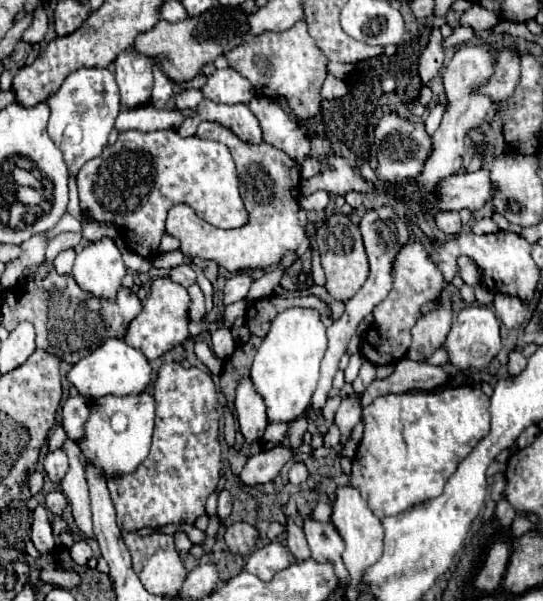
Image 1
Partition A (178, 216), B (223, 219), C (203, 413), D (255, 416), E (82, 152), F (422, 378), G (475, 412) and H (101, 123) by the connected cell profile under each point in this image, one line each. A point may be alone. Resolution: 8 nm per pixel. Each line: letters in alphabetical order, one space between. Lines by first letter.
A
B
C
D
E H
F
G

